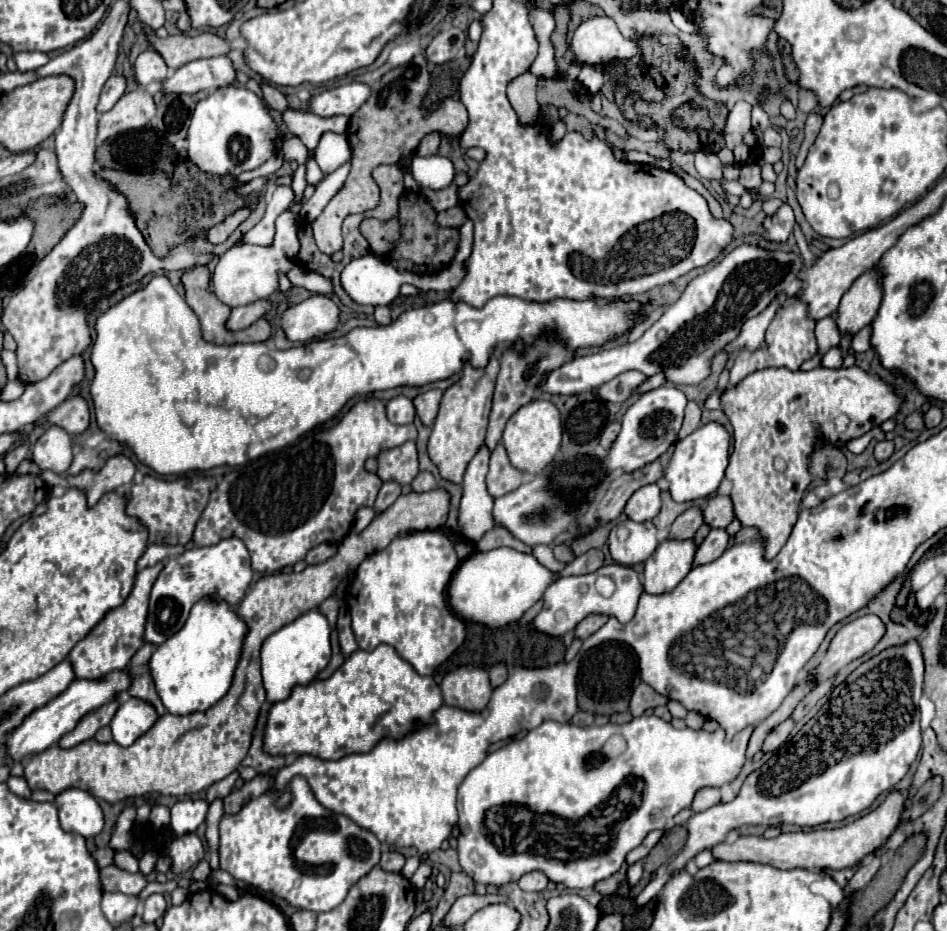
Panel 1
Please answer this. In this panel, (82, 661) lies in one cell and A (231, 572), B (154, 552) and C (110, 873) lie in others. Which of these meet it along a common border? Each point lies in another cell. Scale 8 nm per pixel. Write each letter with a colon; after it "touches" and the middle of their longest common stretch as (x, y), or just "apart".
A: touches (148, 602)
B: touches (150, 565)
C: apart

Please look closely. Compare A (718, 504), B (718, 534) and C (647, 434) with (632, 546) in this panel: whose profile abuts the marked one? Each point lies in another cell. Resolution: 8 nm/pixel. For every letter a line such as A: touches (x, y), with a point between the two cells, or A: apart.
A: apart
B: apart
C: apart

